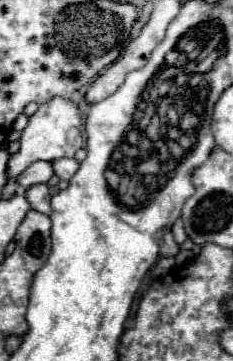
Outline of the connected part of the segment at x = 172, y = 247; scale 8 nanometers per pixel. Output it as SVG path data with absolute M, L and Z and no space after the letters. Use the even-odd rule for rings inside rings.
M167 229L167 231L165 231L165 235L163 235L161 255L177 255L177 253L179 253L179 245L175 243L175 239L173 239L173 233L171 233L171 229Z

